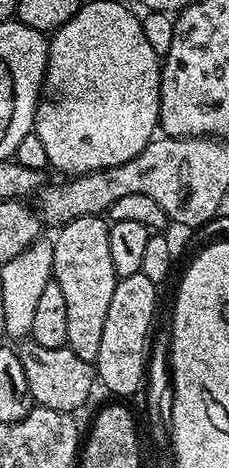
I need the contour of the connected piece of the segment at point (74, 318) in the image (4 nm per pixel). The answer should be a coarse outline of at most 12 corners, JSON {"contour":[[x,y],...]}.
{"contour":[[77,217],[52,242],[67,346],[94,364],[117,276],[106,218]]}

